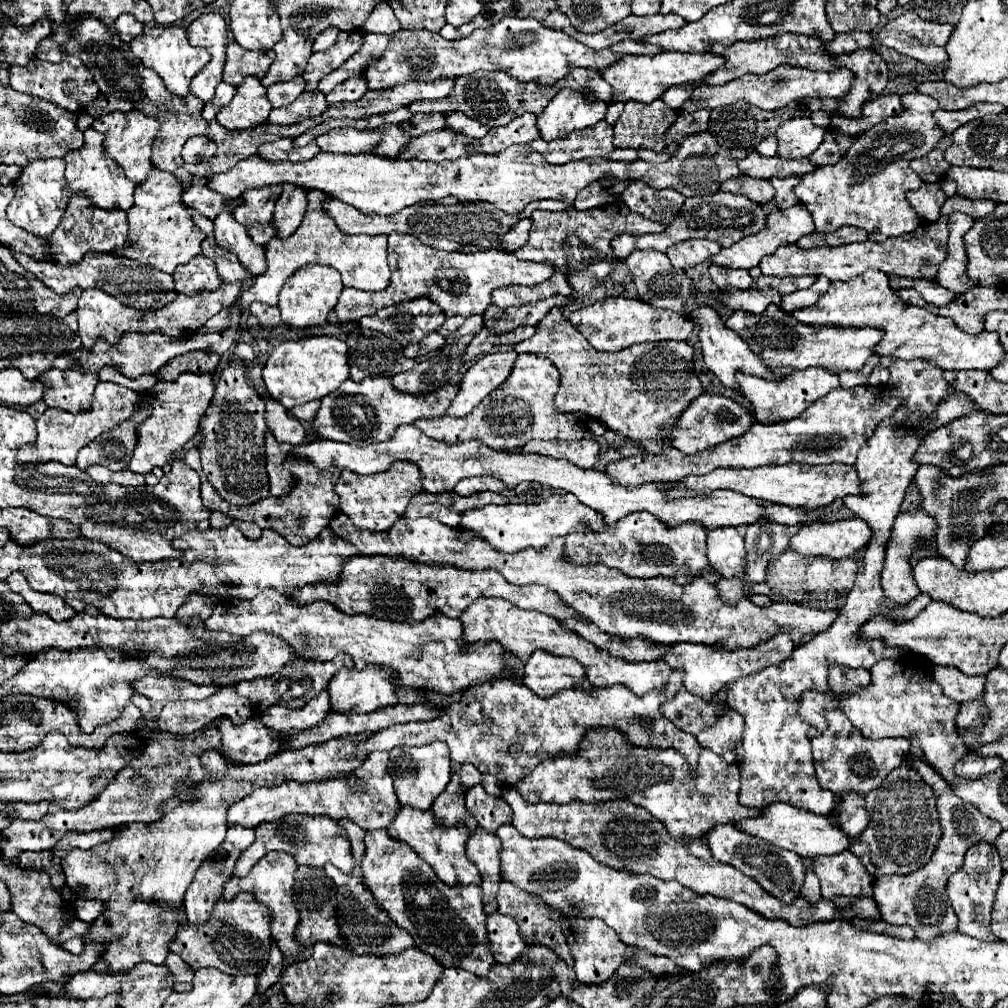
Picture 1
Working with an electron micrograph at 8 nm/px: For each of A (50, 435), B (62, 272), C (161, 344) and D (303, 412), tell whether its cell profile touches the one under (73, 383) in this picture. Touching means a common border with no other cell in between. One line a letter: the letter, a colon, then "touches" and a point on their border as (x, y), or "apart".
A: touches (77, 411)
B: apart
C: touches (79, 370)
D: apart

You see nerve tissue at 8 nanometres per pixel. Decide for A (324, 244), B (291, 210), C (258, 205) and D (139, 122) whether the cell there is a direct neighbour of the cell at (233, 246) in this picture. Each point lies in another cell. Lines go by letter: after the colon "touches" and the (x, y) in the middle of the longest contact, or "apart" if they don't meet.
A: touches (265, 263)
B: apart
C: touches (238, 221)
D: apart

